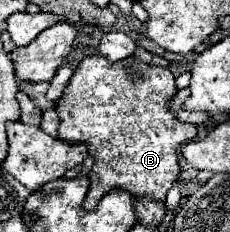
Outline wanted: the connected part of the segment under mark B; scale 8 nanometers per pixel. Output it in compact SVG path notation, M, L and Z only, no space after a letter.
M90 55L78 63L64 95L56 103L56 111L60 115L58 137L68 143L86 143L88 155L94 159L92 171L88 175L90 189L82 203L86 211L92 211L96 203L114 187L130 191L134 197L144 197L144 195L152 199L166 197L166 191L172 187L172 183L178 179L180 173L178 151L184 143L196 137L196 127L178 121L168 109L168 101L174 97L174 93L176 93L176 85L170 69L152 67L134 57L128 57L126 61L110 63L102 55Z

